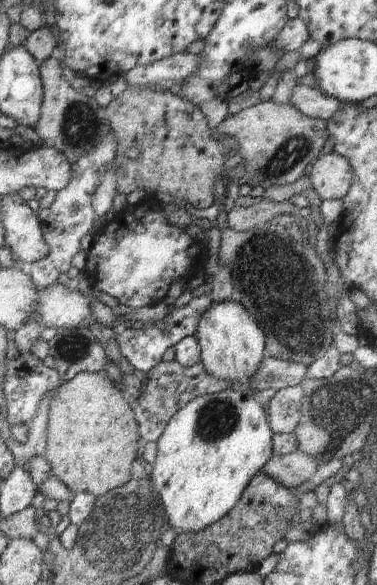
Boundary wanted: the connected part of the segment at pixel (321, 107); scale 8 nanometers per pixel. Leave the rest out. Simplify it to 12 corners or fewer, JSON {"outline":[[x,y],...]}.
{"outline":[[293,87],[288,104],[327,121],[346,103],[316,87]]}

